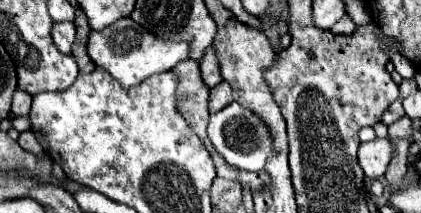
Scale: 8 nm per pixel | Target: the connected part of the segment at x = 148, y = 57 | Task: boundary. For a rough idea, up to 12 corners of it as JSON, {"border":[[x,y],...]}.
{"border":[[128,17],[92,31],[88,55],[122,87],[190,57]]}

